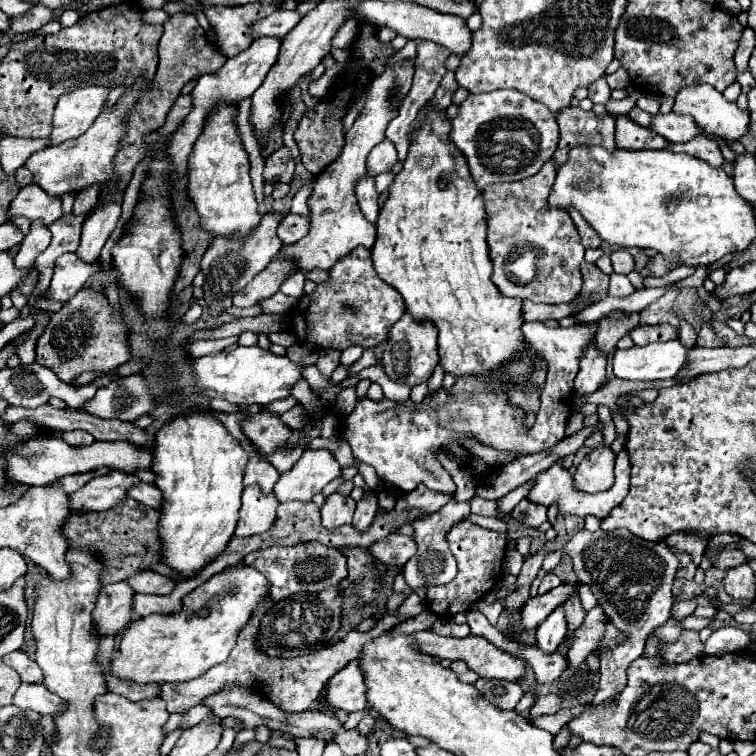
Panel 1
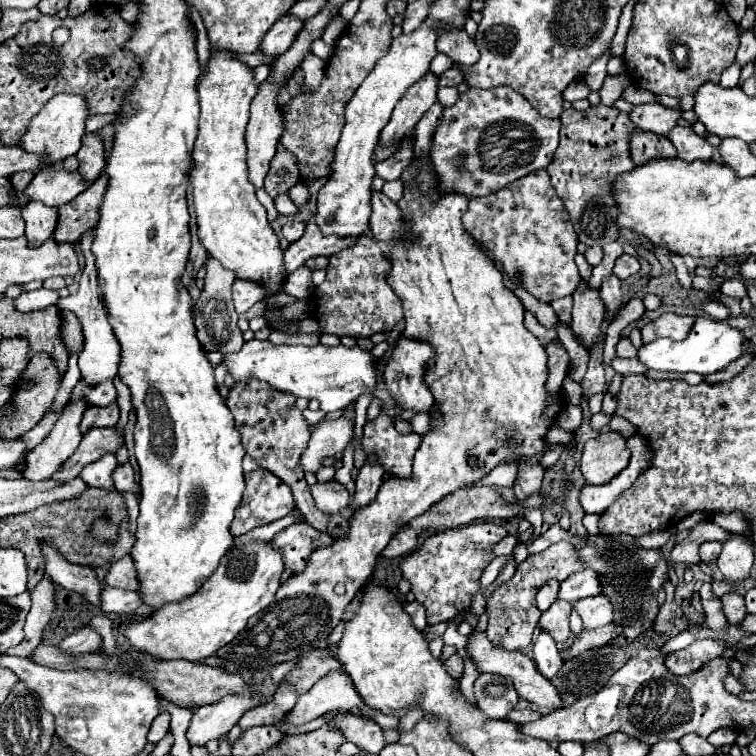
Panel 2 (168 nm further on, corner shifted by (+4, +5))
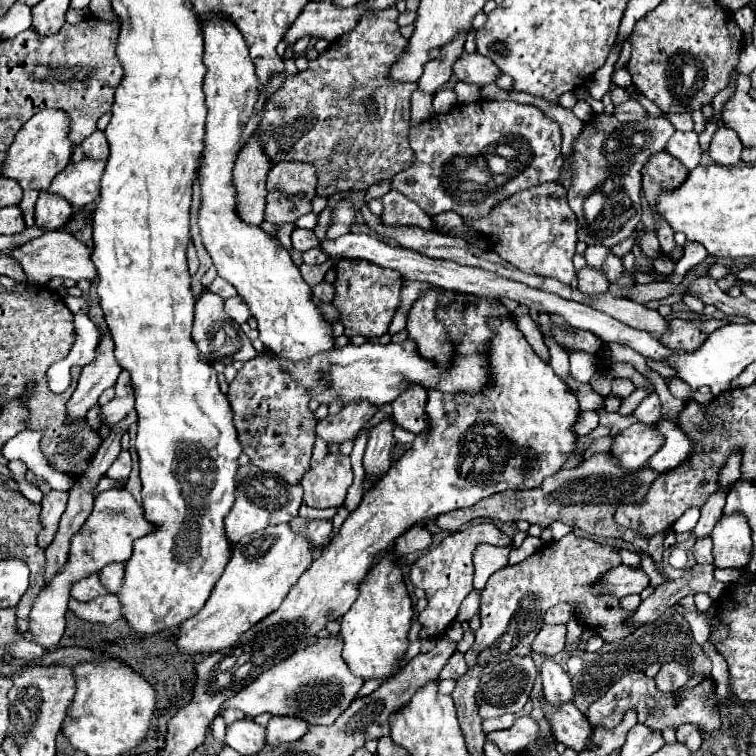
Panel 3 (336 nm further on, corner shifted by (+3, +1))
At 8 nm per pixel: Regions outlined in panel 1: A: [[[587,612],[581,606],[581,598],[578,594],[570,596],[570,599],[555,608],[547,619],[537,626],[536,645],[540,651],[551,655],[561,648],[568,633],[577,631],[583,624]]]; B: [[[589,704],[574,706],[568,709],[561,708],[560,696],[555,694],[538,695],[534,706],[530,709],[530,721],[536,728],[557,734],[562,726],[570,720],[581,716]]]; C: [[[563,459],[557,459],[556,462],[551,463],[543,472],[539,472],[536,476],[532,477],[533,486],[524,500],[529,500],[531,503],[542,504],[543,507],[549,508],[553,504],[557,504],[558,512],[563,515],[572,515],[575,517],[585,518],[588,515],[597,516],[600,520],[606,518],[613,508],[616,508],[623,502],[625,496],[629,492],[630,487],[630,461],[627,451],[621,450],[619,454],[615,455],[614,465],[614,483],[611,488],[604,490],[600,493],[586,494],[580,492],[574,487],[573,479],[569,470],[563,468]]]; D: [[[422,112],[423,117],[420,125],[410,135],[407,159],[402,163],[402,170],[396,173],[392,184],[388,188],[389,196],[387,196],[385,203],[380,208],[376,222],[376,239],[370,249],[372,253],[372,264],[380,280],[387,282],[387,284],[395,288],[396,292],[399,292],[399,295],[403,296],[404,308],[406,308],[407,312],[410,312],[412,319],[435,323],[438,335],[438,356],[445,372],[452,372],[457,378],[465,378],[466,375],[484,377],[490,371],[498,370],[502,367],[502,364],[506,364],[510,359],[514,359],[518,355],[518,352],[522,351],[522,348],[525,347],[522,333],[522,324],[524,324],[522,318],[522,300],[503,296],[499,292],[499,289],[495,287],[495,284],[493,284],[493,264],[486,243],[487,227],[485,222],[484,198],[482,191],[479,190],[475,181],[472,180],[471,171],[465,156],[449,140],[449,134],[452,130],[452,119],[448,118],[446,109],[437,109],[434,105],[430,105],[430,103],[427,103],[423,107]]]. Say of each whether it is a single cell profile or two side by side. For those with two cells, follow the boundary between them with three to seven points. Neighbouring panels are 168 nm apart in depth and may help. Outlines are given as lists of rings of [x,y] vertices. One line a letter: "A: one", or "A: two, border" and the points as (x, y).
A: two, border (562, 604), (565, 618), (568, 632)
B: two, border (561, 709), (553, 714), (544, 714), (531, 720)
C: one
D: one

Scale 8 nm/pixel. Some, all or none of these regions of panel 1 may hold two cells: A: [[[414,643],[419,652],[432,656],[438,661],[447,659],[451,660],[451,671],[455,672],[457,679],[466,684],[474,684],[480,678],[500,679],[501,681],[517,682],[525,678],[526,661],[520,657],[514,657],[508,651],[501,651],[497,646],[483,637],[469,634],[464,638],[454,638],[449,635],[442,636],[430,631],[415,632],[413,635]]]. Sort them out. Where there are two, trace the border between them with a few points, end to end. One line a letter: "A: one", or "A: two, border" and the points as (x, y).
A: two, border (451, 661), (460, 659), (479, 676)

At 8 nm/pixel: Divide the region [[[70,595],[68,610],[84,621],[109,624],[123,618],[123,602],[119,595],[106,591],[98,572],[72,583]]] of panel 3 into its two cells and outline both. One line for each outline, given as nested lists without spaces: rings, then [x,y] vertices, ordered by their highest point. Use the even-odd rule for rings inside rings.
[[[98,572],[88,575],[88,578],[79,579],[70,586],[71,599],[81,602],[92,601],[96,597],[107,595],[107,593],[106,588],[102,586]]]
[[[112,593],[96,597],[88,602],[70,598],[68,610],[80,619],[91,623],[109,624],[123,618],[123,602],[120,602],[119,595]]]

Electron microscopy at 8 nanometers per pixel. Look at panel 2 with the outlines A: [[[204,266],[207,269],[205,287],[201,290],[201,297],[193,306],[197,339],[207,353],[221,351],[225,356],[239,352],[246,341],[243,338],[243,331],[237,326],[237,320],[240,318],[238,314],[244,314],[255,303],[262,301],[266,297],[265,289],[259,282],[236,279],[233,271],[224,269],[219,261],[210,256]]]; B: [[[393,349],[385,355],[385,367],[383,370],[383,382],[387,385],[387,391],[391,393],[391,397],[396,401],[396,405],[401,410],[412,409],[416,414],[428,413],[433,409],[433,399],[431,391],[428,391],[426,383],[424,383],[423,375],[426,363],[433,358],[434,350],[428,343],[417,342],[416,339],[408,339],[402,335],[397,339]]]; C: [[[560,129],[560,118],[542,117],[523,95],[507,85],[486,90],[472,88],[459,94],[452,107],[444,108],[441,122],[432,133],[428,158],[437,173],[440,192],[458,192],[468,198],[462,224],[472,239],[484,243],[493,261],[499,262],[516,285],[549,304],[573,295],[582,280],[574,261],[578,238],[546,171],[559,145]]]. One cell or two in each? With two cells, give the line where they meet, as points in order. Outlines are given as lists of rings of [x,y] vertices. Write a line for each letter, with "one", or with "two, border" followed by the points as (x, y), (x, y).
A: two, border (236, 280), (231, 286), (231, 301), (237, 314)
B: one
C: two, border (545, 169), (537, 169), (483, 196), (468, 198)

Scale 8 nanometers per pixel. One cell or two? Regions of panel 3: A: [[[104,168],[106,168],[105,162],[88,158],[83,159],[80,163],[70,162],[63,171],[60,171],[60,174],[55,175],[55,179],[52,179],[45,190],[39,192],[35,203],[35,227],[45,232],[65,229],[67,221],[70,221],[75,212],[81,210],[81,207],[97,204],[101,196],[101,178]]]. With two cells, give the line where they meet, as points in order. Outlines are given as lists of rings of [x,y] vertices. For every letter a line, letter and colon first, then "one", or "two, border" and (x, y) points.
A: two, border (44, 192), (57, 194), (62, 197), (75, 211)

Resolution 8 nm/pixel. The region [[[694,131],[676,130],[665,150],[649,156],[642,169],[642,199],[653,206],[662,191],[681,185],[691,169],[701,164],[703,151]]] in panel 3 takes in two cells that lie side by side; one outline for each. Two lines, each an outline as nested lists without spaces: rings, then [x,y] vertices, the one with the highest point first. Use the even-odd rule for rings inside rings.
[[[676,130],[666,144],[665,151],[681,161],[689,170],[701,164],[703,151],[698,144],[698,135],[694,131]]]
[[[665,150],[649,156],[642,169],[642,199],[653,206],[655,198],[662,191],[681,185],[689,169]]]

